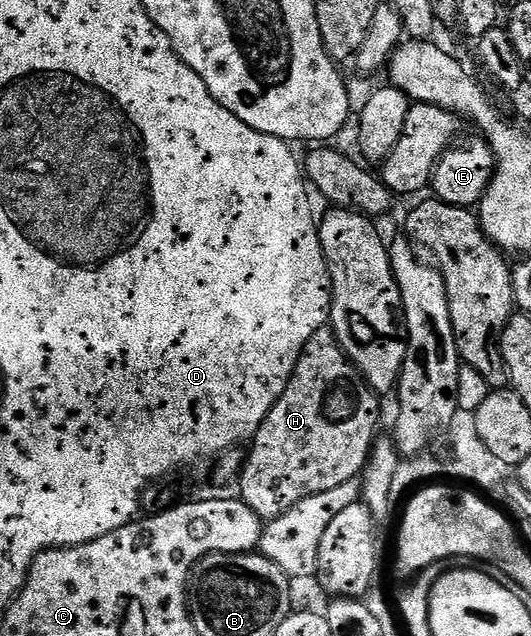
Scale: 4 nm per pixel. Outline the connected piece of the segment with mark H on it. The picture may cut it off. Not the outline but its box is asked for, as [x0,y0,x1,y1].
[238,329,380,521]

